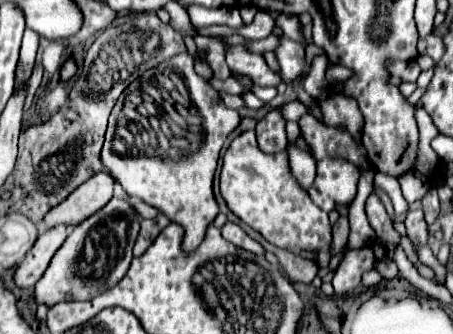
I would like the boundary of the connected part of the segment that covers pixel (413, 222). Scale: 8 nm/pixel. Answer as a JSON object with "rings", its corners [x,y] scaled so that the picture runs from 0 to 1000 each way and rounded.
{"rings":[[[905,635],[892,665],[896,665],[901,707],[905,707],[909,725],[914,725],[914,743],[918,743],[918,731],[940,731],[945,677],[940,677],[940,665],[936,665],[936,635]]]}

